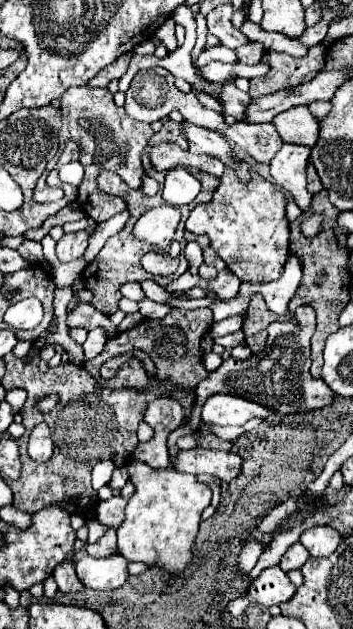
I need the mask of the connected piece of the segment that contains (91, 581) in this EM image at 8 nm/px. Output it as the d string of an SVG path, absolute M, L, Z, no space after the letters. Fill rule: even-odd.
M120 553L100 559L84 555L74 563L74 569L82 585L88 589L118 589L128 579L126 565L128 561L122 559Z

